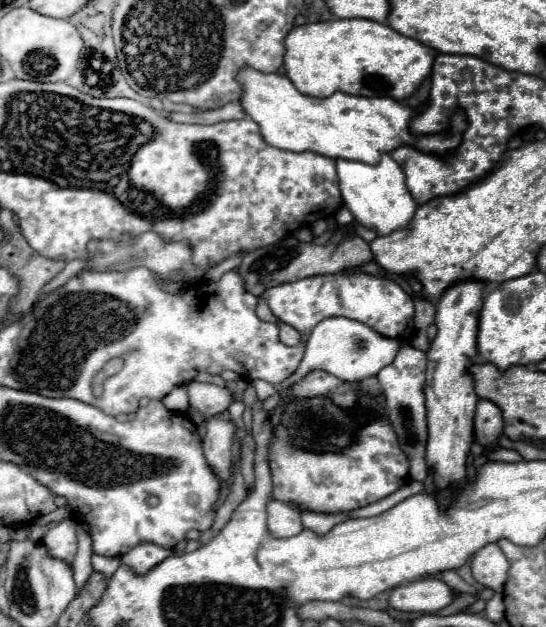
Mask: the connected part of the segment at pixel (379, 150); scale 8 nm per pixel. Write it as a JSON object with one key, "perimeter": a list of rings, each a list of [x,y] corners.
{"perimeter":[[[240,67],[236,79],[242,85],[240,105],[244,113],[258,123],[262,139],[268,145],[286,151],[314,151],[330,159],[352,159],[374,165],[380,161],[382,153],[390,153],[400,145],[414,145],[422,151],[446,155],[458,147],[460,135],[466,129],[466,117],[458,111],[452,117],[450,133],[414,137],[408,131],[408,125],[418,109],[390,97],[360,97],[336,91],[330,97],[318,99],[300,93],[284,73],[262,73],[252,67]]]}

